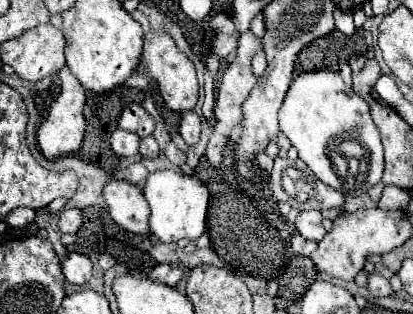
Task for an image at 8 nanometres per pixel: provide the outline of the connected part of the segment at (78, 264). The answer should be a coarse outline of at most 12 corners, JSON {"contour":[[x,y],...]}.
{"contour":[[68,254],[62,274],[68,282],[86,286],[92,262],[84,254]]}

